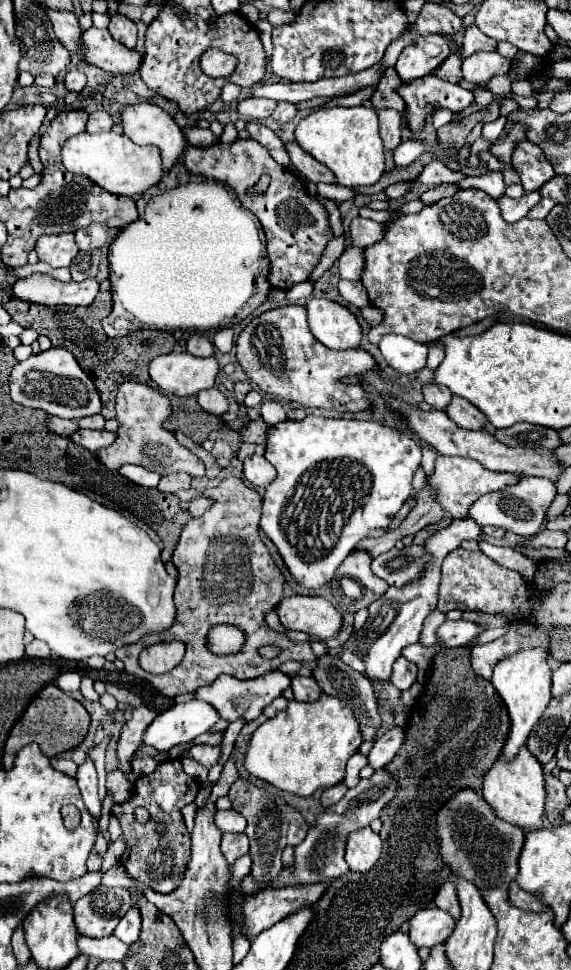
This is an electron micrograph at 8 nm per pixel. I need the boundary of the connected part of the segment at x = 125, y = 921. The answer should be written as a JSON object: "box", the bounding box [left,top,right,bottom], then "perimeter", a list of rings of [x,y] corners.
{"box":[115,909,141,945],"perimeter":[[[129,909],[127,915],[123,915],[123,919],[119,921],[117,929],[115,929],[115,935],[127,943],[127,945],[133,945],[137,939],[139,939],[139,931],[141,931],[141,915],[137,909]]]}

